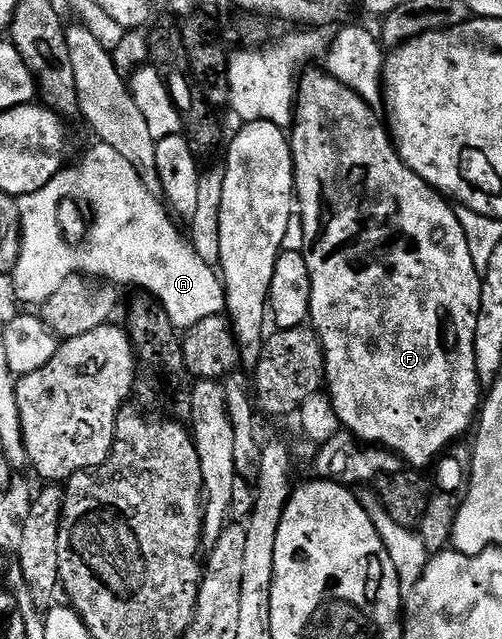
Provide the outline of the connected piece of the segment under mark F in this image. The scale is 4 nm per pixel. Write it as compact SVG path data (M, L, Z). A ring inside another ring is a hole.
M305 70L298 79L298 90L295 98L295 114L294 122L290 127L290 142L292 144L292 168L296 171L296 190L295 198L298 200L298 215L300 219L300 227L304 230L304 247L302 246L302 254L306 261L306 269L310 269L310 326L316 332L316 336L320 338L320 344L324 350L324 378L326 380L326 391L330 396L336 416L340 419L340 426L345 431L352 432L357 440L364 445L379 445L381 448L387 449L391 454L404 459L409 468L425 469L431 468L436 460L453 446L457 441L465 438L464 434L473 430L474 424L478 419L478 412L482 406L482 384L478 373L476 372L476 330L478 329L478 317L480 316L480 306L482 305L482 289L484 288L484 280L482 273L478 269L474 269L474 257L470 257L470 245L466 245L466 233L462 233L462 225L456 216L456 207L445 196L426 181L422 181L422 177L418 177L418 173L414 173L411 169L400 160L399 153L396 152L396 144L393 143L391 134L380 119L377 112L370 106L366 105L366 101L362 101L362 97L358 97L358 93L354 93L352 89L346 89L346 85L339 83L336 78L323 70L308 71Z

